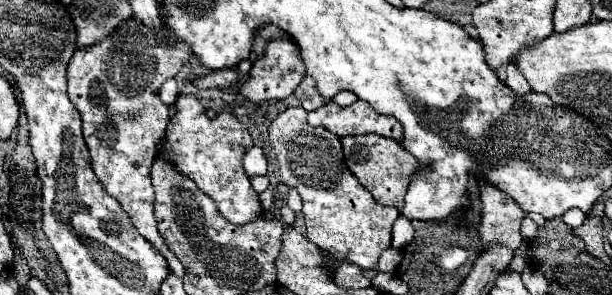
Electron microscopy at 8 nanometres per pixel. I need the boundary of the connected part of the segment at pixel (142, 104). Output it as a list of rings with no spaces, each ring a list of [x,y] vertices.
[[[132,17],[100,43],[78,49],[68,63],[66,77],[70,101],[82,115],[82,131],[98,181],[108,195],[122,205],[138,233],[166,257],[168,267],[178,277],[184,277],[182,263],[158,235],[154,221],[154,187],[150,183],[150,169],[170,123],[168,107],[160,101],[158,89],[166,79],[174,77],[190,57],[184,43],[172,39],[172,47],[172,51],[164,51],[164,47],[156,43],[156,35],[152,35],[140,19]]]

